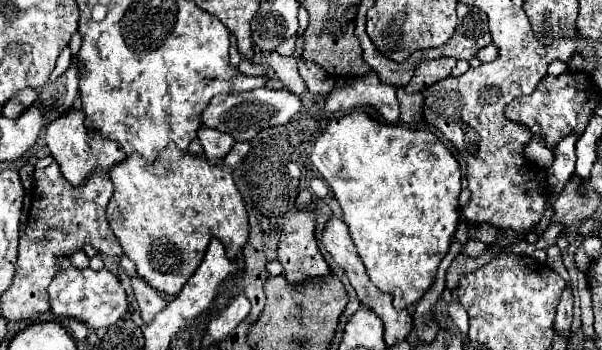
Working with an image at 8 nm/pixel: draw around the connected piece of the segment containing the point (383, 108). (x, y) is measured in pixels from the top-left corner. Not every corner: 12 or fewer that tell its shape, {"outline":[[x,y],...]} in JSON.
{"outline":[[375,72],[333,88],[329,112],[373,106],[391,124],[399,120],[395,88]]}

